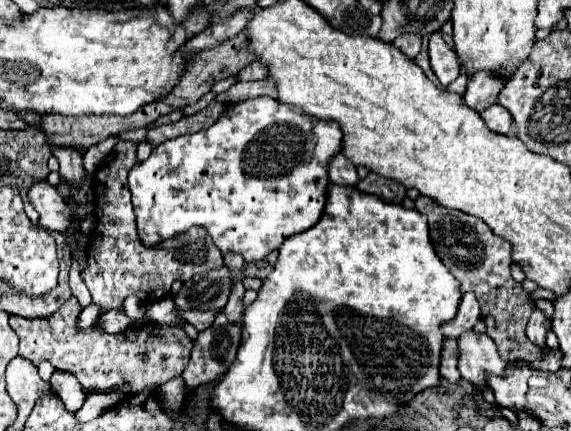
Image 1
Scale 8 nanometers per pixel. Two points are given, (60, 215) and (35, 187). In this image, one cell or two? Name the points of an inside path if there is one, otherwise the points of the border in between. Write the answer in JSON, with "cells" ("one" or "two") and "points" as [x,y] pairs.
{"cells":"one","points":[[55,218],[47,196]]}

